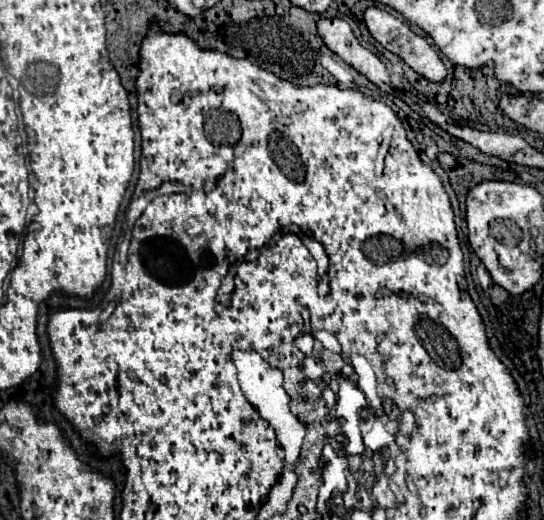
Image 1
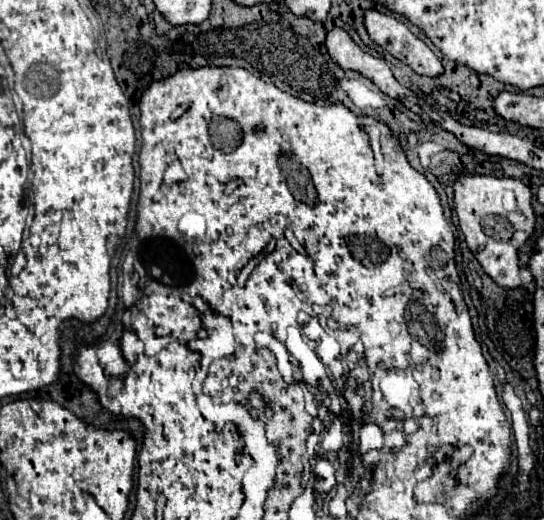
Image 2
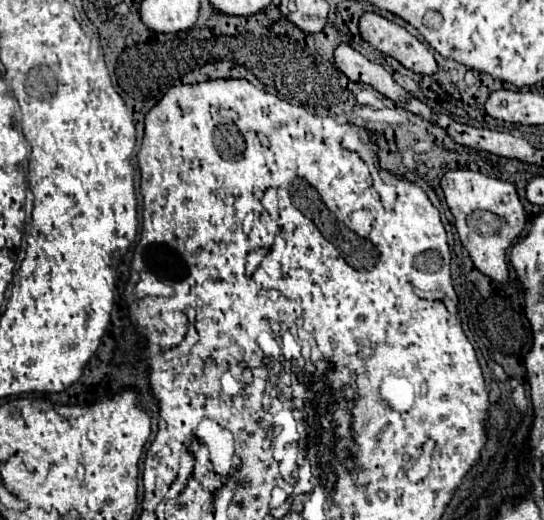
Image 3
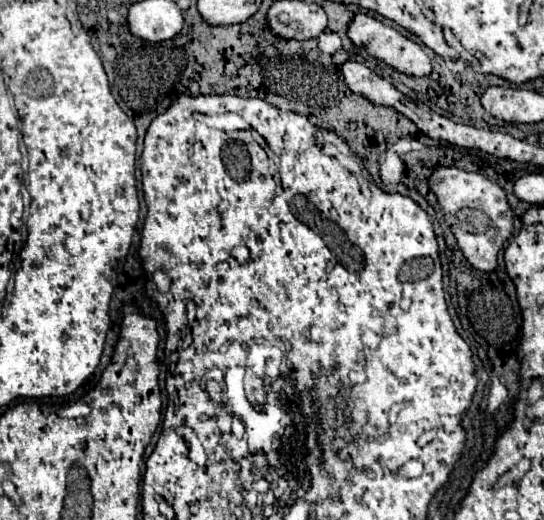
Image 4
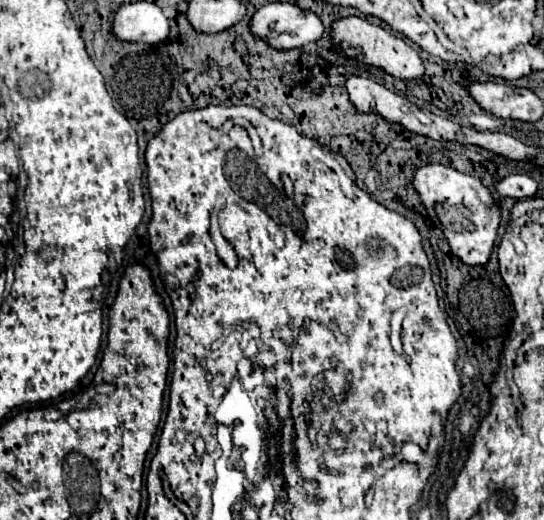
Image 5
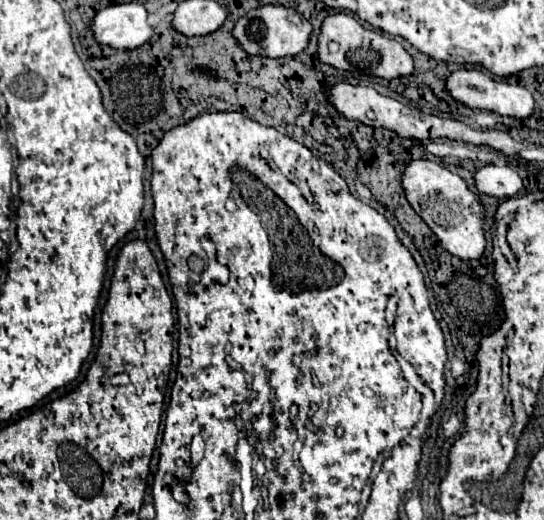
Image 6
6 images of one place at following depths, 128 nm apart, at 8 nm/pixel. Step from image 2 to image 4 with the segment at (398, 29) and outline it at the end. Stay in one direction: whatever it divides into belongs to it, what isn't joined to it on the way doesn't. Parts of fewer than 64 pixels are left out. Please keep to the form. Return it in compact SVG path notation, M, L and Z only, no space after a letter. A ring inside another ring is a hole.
M356 14L348 26L348 38L358 46L358 48L364 48L370 56L386 62L388 66L392 66L394 70L402 72L402 74L408 74L408 76L428 76L432 72L432 66L430 66L430 58L428 54L416 44L412 42L410 38L402 36L396 28L368 16L368 14Z

